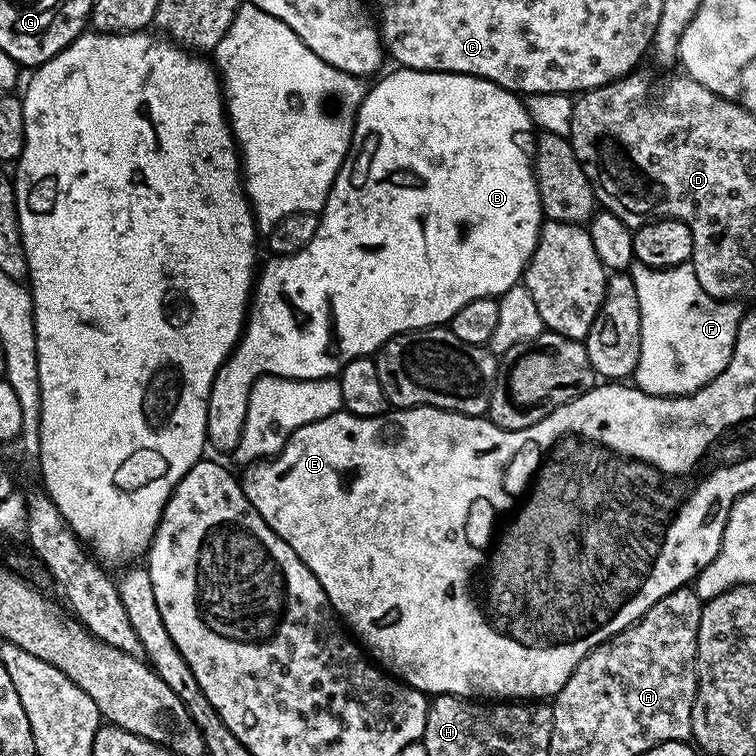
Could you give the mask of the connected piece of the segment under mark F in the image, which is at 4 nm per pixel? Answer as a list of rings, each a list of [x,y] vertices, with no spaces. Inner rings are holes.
[[[633,263],[630,275],[634,290],[638,290],[638,310],[642,318],[635,387],[651,396],[688,396],[722,374],[736,345],[741,305],[731,300],[715,300],[706,294],[691,263],[676,268],[648,268],[645,264]]]

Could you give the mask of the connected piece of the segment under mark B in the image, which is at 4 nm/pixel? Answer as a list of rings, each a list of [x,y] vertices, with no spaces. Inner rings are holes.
[[[397,67],[396,72],[392,72],[389,76],[381,75],[373,88],[369,87],[364,94],[364,100],[360,104],[360,109],[356,115],[356,130],[352,133],[352,146],[348,150],[348,156],[344,159],[344,164],[340,168],[340,173],[336,175],[336,182],[333,184],[330,194],[324,203],[323,212],[319,213],[320,225],[318,226],[318,234],[314,234],[314,238],[310,238],[310,242],[302,250],[298,250],[289,256],[272,256],[269,264],[259,269],[258,275],[254,280],[254,295],[250,300],[250,311],[246,317],[246,327],[240,337],[240,343],[236,345],[231,356],[225,360],[224,365],[218,370],[218,374],[214,378],[214,382],[210,386],[210,394],[208,395],[208,417],[206,418],[206,430],[208,431],[207,447],[209,449],[217,448],[220,452],[235,453],[240,435],[244,429],[246,422],[246,410],[248,409],[248,395],[252,389],[252,384],[261,376],[281,376],[287,380],[327,380],[339,374],[351,360],[357,360],[363,356],[372,356],[380,351],[380,347],[390,338],[394,338],[403,332],[417,332],[419,328],[435,328],[437,326],[447,325],[454,318],[454,314],[458,314],[458,310],[462,310],[462,306],[466,306],[466,302],[474,302],[474,298],[486,298],[494,296],[499,298],[506,290],[510,290],[513,286],[521,283],[524,269],[528,266],[528,259],[534,254],[536,243],[540,241],[540,225],[542,223],[542,209],[540,206],[540,195],[538,194],[538,186],[536,185],[536,173],[534,171],[534,160],[520,143],[524,140],[524,135],[528,131],[533,131],[534,125],[530,114],[527,113],[525,101],[521,99],[517,93],[506,90],[502,86],[498,86],[494,82],[484,80],[480,76],[463,76],[457,72],[423,72],[422,70],[414,70],[413,68]]]

